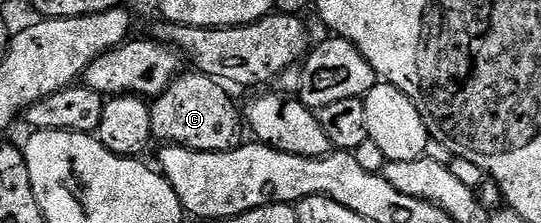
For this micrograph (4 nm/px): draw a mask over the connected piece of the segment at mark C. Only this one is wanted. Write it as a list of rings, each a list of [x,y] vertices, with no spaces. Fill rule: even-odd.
[[[201,73],[179,74],[162,95],[150,103],[152,136],[167,144],[190,147],[194,151],[228,151],[239,142],[240,107],[234,104],[219,80]]]

